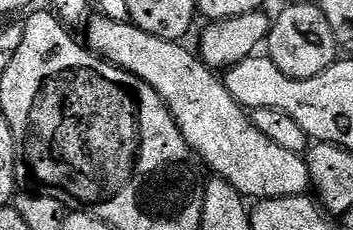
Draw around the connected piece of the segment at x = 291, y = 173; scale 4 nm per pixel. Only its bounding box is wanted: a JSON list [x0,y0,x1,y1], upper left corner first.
[83,16,310,202]

